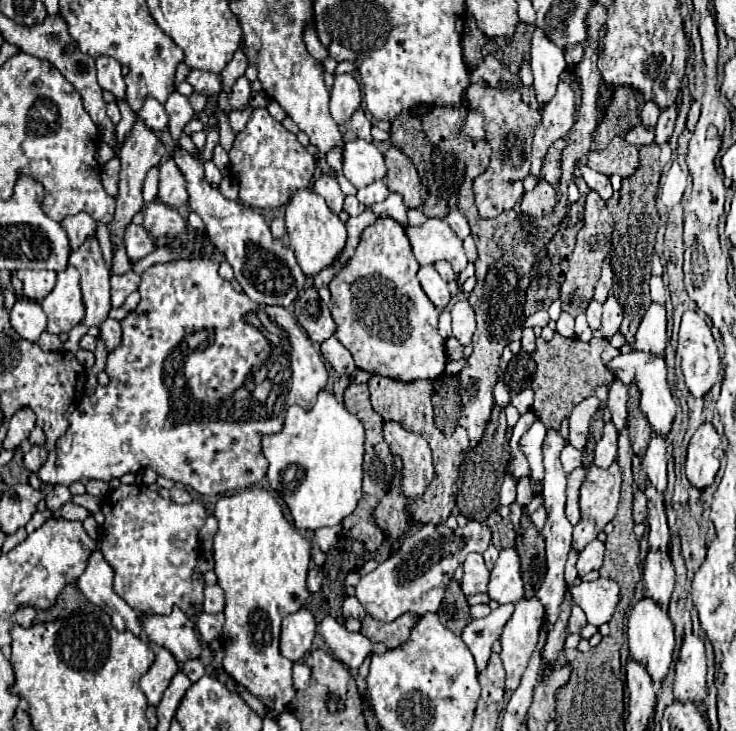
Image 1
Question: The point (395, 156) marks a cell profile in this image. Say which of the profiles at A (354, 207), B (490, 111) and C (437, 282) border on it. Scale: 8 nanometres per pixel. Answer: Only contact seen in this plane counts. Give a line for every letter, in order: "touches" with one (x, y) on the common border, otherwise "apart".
A: apart
B: apart
C: apart

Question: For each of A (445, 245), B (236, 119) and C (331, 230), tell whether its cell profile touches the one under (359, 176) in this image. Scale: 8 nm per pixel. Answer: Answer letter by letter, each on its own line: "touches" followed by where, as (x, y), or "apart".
A: apart
B: apart
C: apart

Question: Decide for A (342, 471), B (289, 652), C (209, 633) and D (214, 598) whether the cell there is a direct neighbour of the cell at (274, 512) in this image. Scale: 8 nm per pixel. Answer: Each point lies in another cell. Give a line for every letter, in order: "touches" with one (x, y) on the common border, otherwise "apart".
A: touches (296, 528)
B: touches (280, 635)
C: touches (223, 624)
D: touches (224, 595)

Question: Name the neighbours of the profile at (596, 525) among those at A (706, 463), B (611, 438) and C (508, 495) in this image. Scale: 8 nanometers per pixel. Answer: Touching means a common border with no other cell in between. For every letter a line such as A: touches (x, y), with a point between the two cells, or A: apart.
A: apart
B: touches (604, 468)
C: apart

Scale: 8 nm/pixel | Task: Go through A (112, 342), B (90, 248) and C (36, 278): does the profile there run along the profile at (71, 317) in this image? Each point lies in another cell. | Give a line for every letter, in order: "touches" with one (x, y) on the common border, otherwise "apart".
A: apart
B: touches (80, 290)
C: touches (51, 289)

